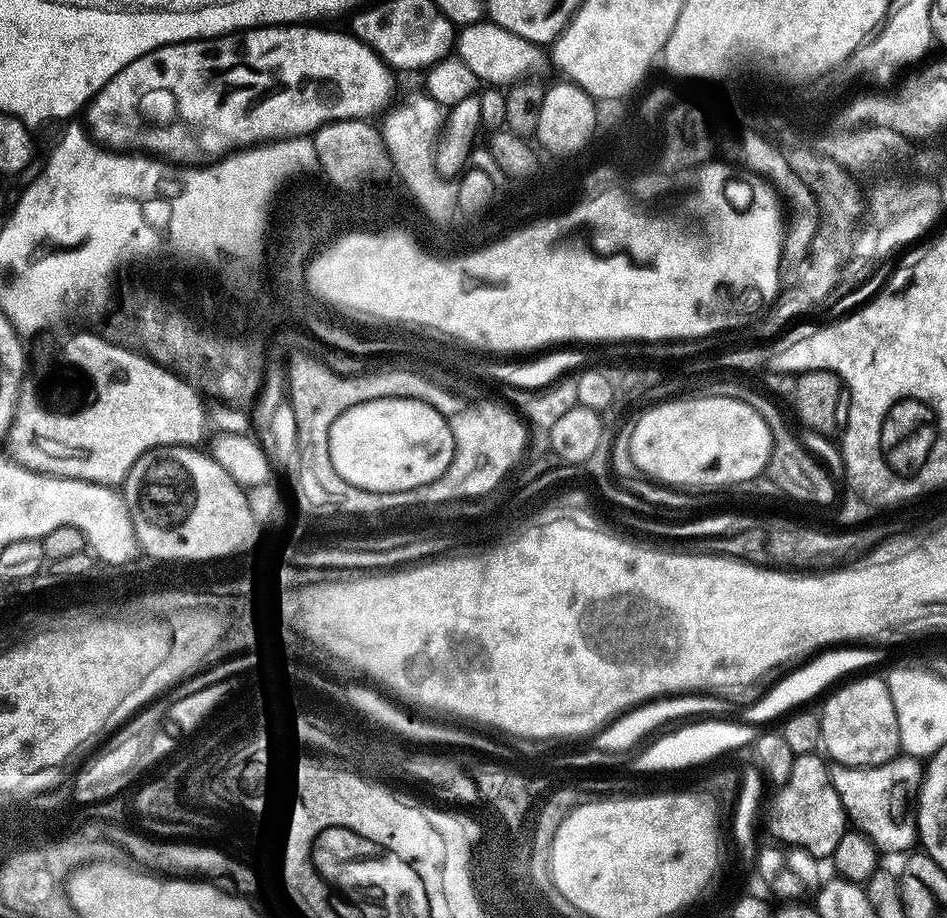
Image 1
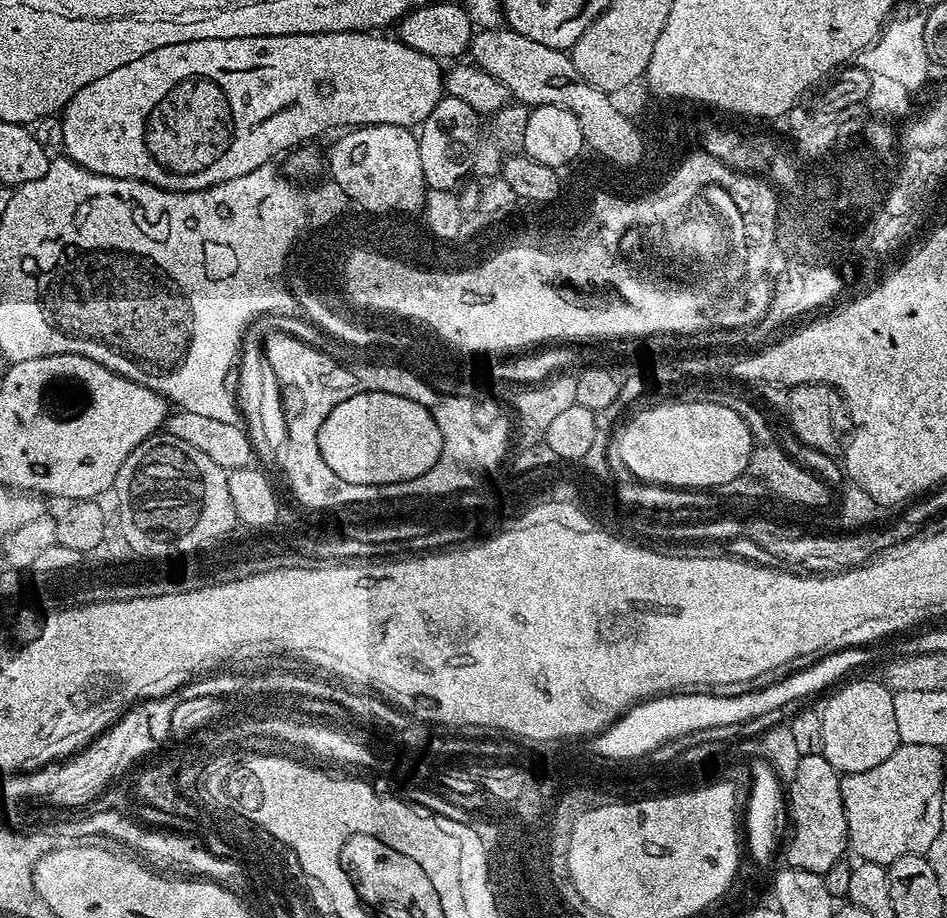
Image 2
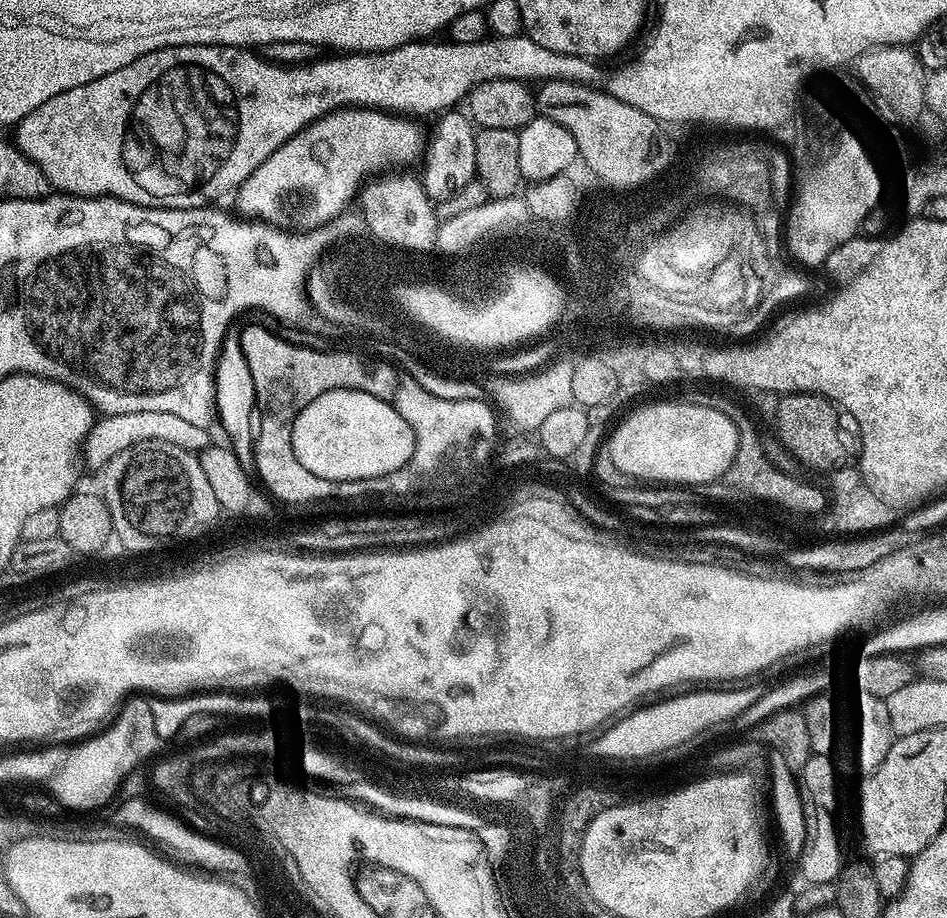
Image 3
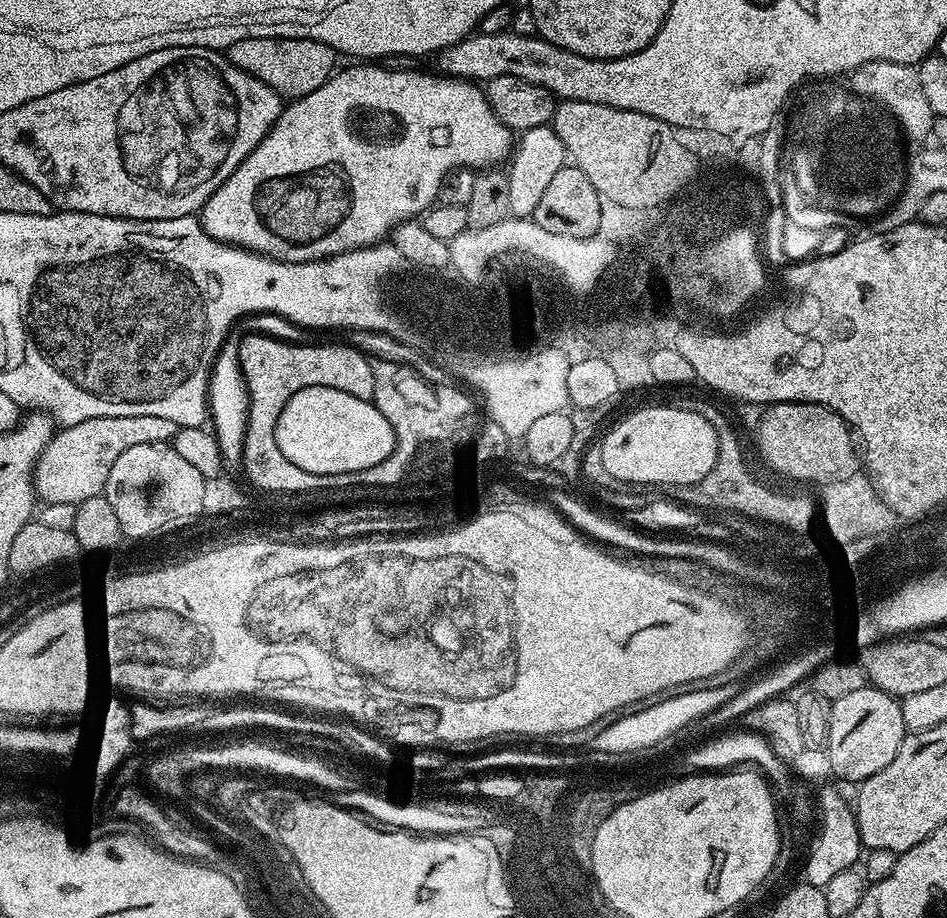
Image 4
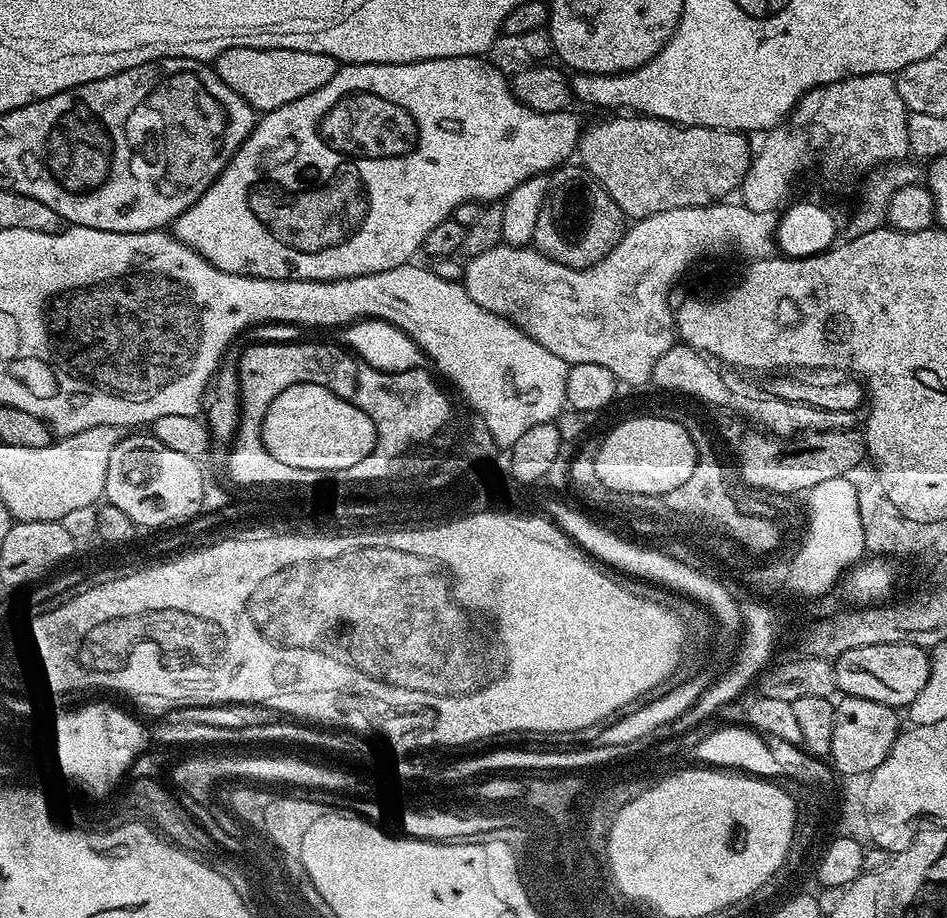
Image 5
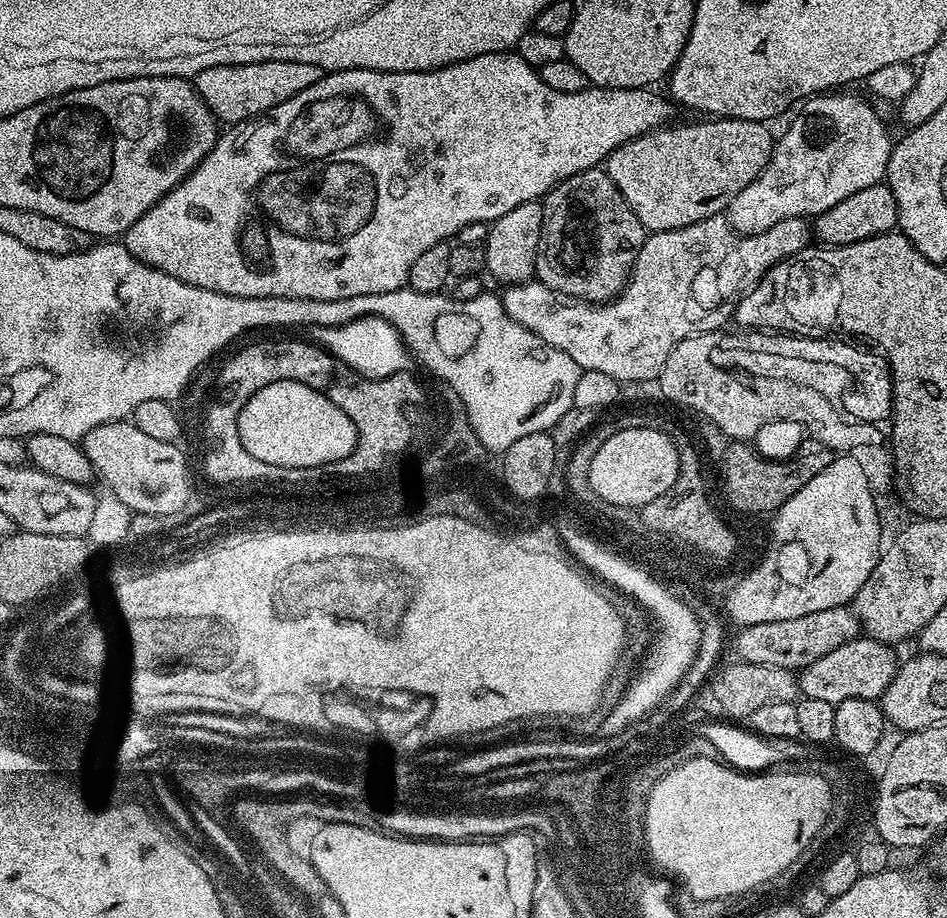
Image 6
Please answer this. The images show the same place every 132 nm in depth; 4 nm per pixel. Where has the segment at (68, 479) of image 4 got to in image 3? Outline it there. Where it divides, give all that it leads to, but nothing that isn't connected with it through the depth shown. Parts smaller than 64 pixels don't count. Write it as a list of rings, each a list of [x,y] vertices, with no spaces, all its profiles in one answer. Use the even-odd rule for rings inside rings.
[[[138,410],[135,414],[105,415],[97,419],[84,437],[82,460],[96,470],[103,469],[122,450],[130,450],[130,446],[142,442],[170,442],[170,446],[182,446],[182,450],[199,454],[210,443],[208,428],[194,426],[194,422],[186,422],[174,414],[166,414],[166,410]]]

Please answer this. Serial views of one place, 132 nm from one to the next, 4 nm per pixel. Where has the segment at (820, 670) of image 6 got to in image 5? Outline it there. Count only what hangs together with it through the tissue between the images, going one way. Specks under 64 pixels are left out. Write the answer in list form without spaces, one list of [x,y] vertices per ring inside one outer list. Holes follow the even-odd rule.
[[[909,644],[851,648],[835,657],[834,667],[836,688],[844,696],[870,698],[870,702],[882,702],[897,710],[907,709],[914,702],[914,698],[922,694],[926,678],[930,678],[929,653]]]

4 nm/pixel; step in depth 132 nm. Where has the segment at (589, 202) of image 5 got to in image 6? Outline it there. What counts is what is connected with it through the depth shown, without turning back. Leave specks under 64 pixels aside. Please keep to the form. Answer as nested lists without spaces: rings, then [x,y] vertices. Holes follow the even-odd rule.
[[[597,166],[561,180],[543,197],[542,203],[544,213],[542,234],[536,247],[535,279],[569,300],[586,304],[606,304],[609,300],[615,300],[628,285],[628,277],[632,275],[635,259],[643,246],[646,229],[638,214],[630,210],[626,198],[622,198],[607,171]]]

